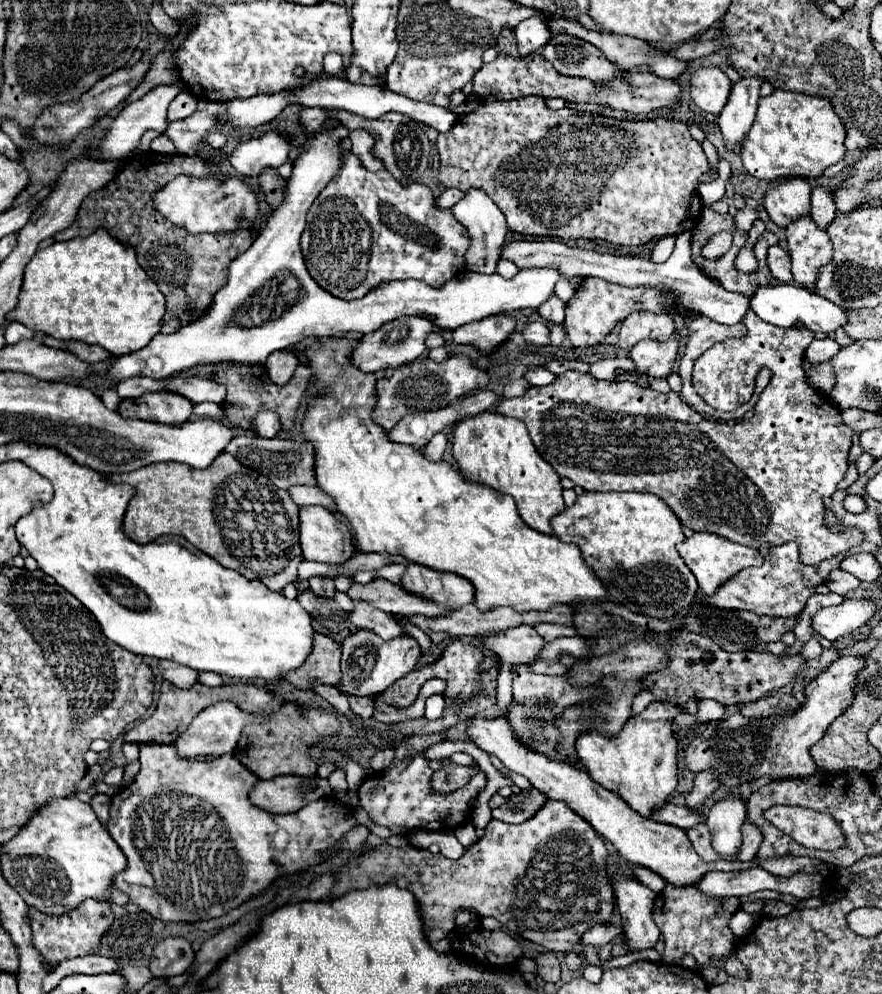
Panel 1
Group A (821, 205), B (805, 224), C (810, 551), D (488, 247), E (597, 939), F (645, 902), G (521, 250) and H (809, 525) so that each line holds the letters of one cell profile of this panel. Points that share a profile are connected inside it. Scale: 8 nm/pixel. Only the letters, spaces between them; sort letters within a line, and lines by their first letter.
A
B
C H
D
E
F
G

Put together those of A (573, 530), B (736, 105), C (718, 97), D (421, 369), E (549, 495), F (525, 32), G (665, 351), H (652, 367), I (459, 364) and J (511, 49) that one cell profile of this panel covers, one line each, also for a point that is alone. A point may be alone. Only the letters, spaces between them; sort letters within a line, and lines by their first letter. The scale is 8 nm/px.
A
B
C
D I
E
F
G H
J

